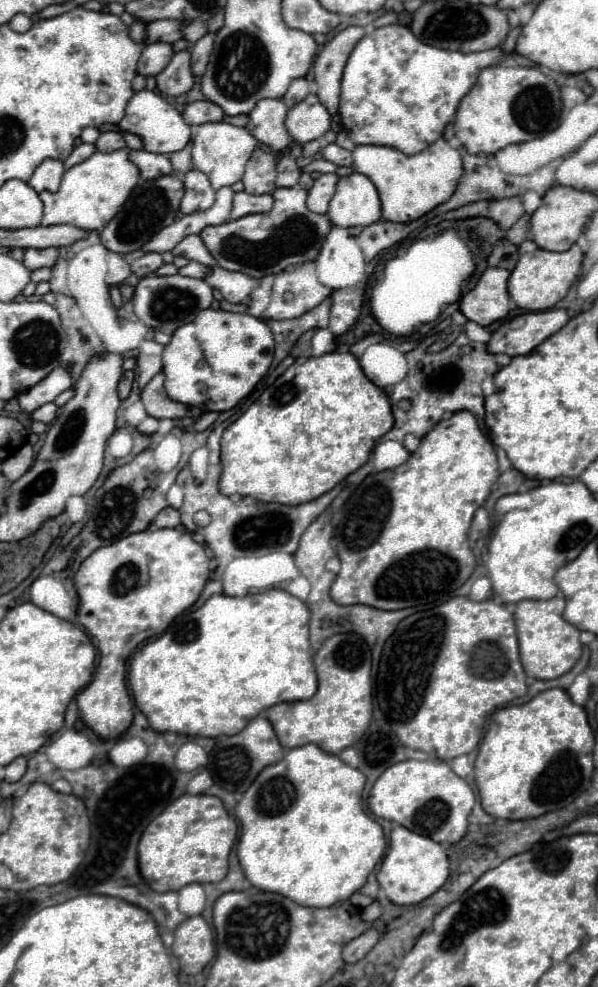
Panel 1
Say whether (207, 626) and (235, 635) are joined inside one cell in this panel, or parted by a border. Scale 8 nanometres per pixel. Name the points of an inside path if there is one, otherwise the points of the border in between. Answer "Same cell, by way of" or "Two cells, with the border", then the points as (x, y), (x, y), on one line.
Same cell, by way of (226, 640)

